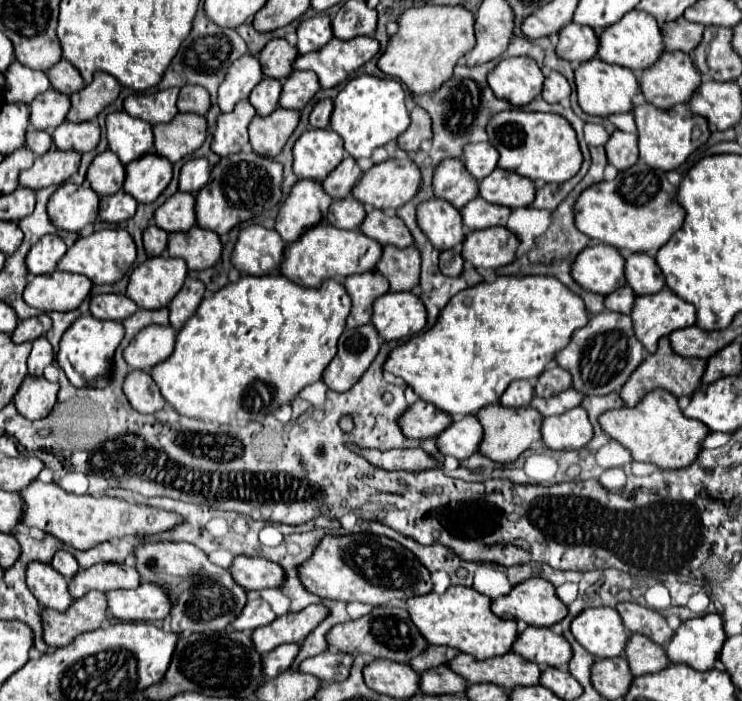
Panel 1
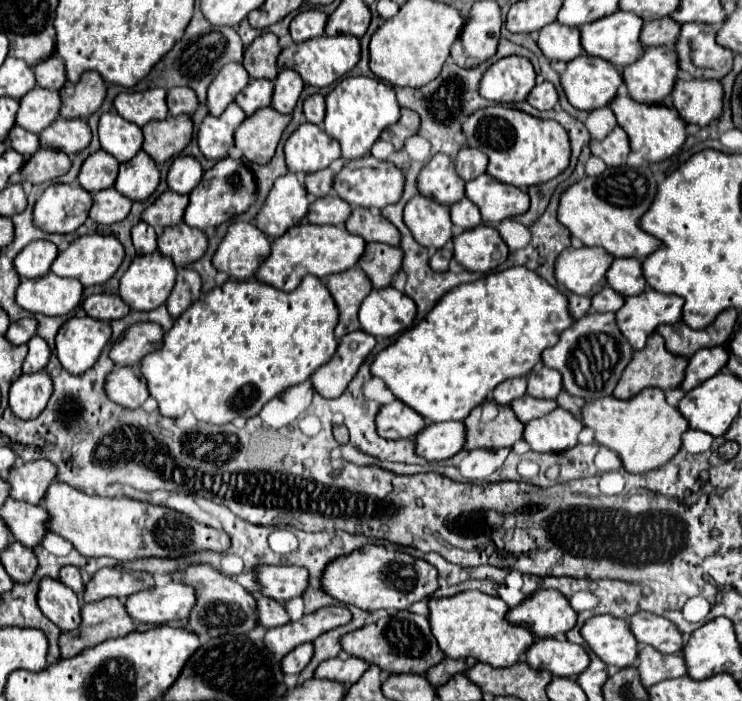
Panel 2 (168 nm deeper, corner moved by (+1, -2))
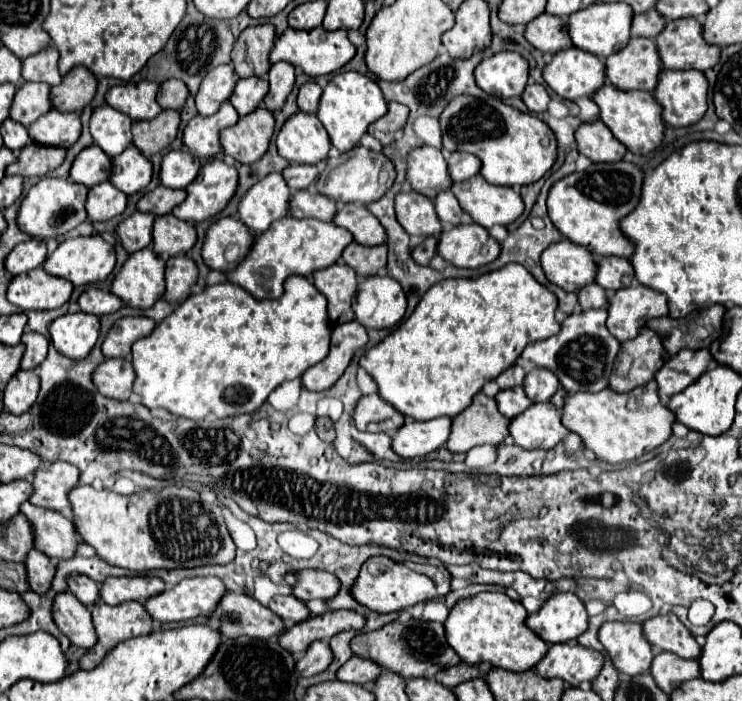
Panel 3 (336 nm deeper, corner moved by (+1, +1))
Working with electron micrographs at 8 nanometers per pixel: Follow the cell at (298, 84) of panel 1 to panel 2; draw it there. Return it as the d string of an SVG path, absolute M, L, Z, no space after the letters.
M282 68L276 82L274 82L274 98L272 98L272 108L276 108L282 114L292 114L300 94L302 94L304 82L296 72Z

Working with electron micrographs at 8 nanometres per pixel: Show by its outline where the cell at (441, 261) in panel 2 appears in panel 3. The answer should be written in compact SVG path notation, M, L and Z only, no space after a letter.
M426 237L418 247L412 249L412 257L418 265L428 265L428 261L436 255L436 237Z

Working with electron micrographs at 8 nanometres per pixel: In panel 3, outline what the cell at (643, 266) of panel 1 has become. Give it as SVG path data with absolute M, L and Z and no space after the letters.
M604 257L598 261L596 283L606 289L608 293L630 287L634 279L634 269L628 259L624 257Z

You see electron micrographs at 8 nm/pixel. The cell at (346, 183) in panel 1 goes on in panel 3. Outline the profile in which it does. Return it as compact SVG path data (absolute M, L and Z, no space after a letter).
M288 165L282 171L282 177L292 191L298 191L298 189L312 187L318 173L320 173L320 169L316 165Z

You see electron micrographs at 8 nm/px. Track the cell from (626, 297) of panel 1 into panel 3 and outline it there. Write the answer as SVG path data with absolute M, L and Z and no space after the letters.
M592 283L578 291L578 305L584 311L586 309L604 309L608 307L608 295L604 293L604 289L600 289L600 285Z

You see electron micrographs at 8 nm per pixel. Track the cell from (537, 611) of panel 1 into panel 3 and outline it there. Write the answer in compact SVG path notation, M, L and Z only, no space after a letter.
M556 593L552 595L538 613L532 613L526 619L526 625L536 631L538 637L542 637L548 645L554 643L568 643L572 639L578 639L588 629L588 613L584 603L574 593Z

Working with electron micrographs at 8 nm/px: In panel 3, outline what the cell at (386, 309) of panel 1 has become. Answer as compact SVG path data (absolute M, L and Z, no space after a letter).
M372 275L360 279L356 297L352 301L356 321L364 327L390 329L406 311L406 297L398 281L388 275Z

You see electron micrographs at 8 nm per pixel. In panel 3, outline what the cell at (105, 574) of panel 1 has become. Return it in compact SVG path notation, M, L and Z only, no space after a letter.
M110 577L100 589L100 599L108 605L120 605L124 601L140 601L160 595L166 589L158 577Z

